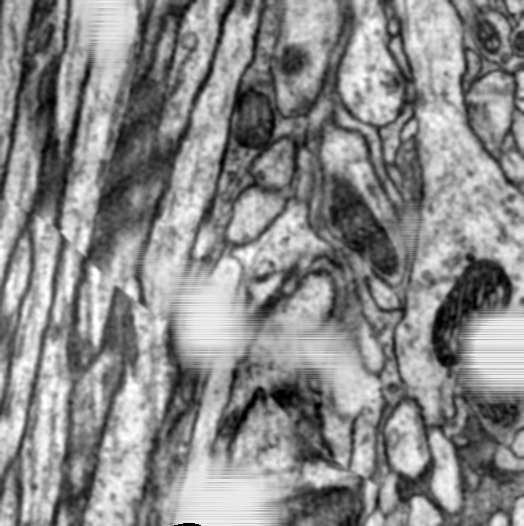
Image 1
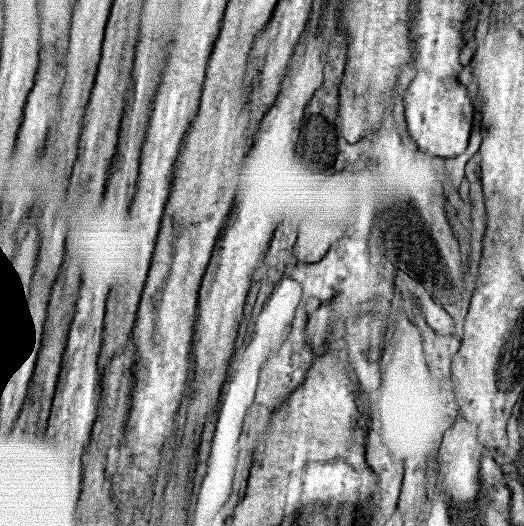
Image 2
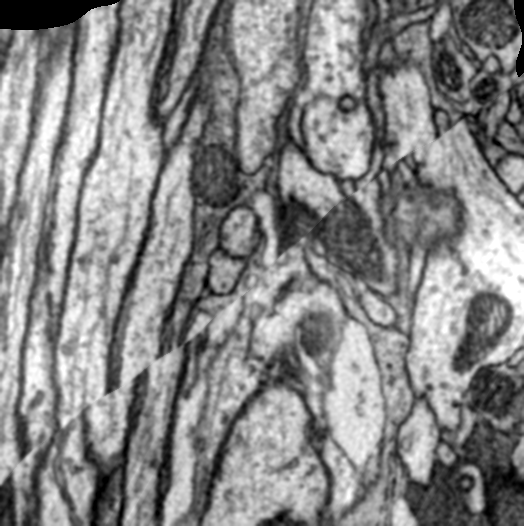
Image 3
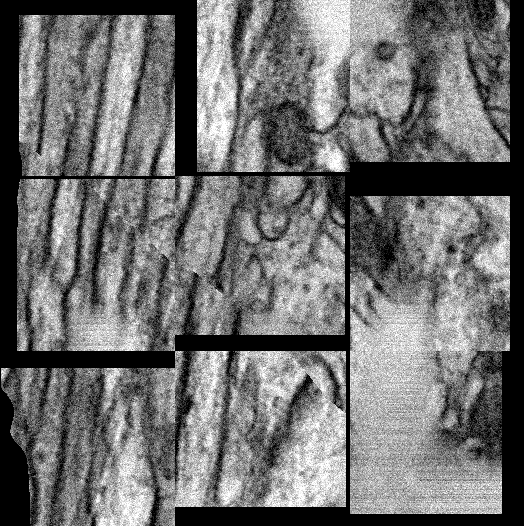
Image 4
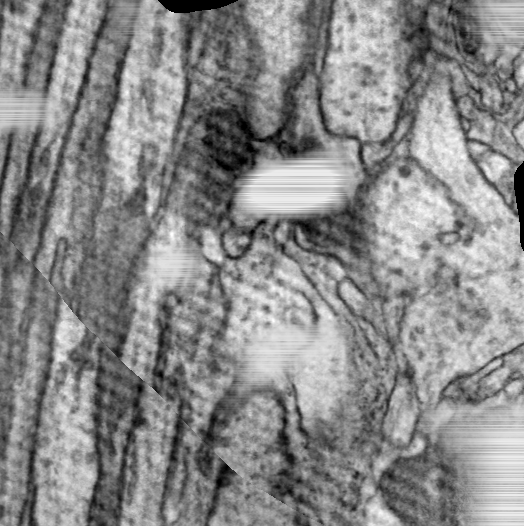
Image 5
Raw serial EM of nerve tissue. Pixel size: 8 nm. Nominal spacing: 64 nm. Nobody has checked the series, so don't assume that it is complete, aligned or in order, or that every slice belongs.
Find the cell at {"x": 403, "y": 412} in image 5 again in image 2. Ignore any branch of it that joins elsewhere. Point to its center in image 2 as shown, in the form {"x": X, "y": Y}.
{"x": 459, "y": 455}

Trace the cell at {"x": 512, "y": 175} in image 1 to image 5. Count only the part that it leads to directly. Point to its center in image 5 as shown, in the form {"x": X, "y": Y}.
{"x": 494, "y": 166}

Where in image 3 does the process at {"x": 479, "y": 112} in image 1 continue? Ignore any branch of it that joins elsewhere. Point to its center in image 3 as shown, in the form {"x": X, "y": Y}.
{"x": 493, "y": 111}

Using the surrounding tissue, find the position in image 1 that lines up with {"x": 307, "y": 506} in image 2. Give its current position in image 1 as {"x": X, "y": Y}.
{"x": 288, "y": 504}

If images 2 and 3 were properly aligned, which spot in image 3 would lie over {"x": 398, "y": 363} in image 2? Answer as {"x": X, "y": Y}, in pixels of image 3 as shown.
{"x": 347, "y": 363}

